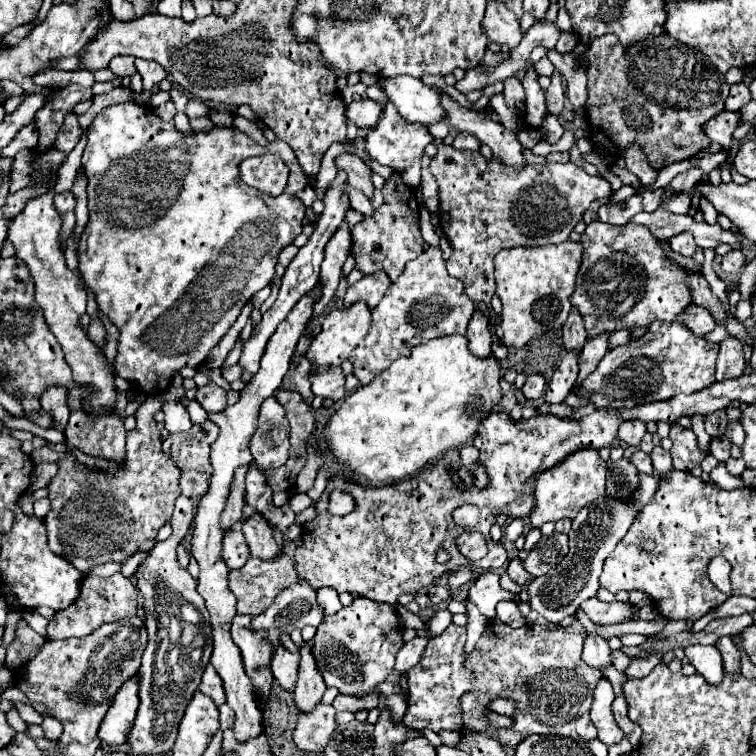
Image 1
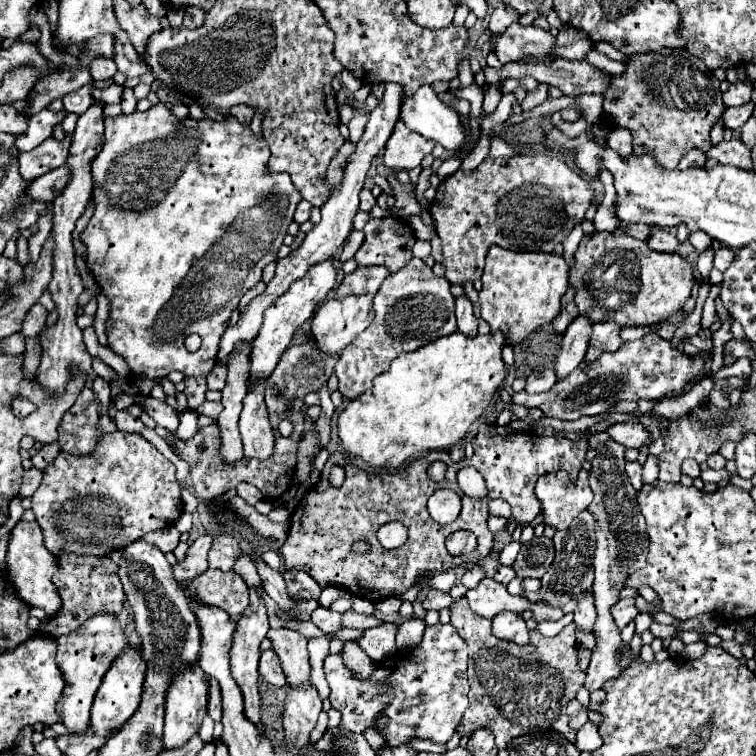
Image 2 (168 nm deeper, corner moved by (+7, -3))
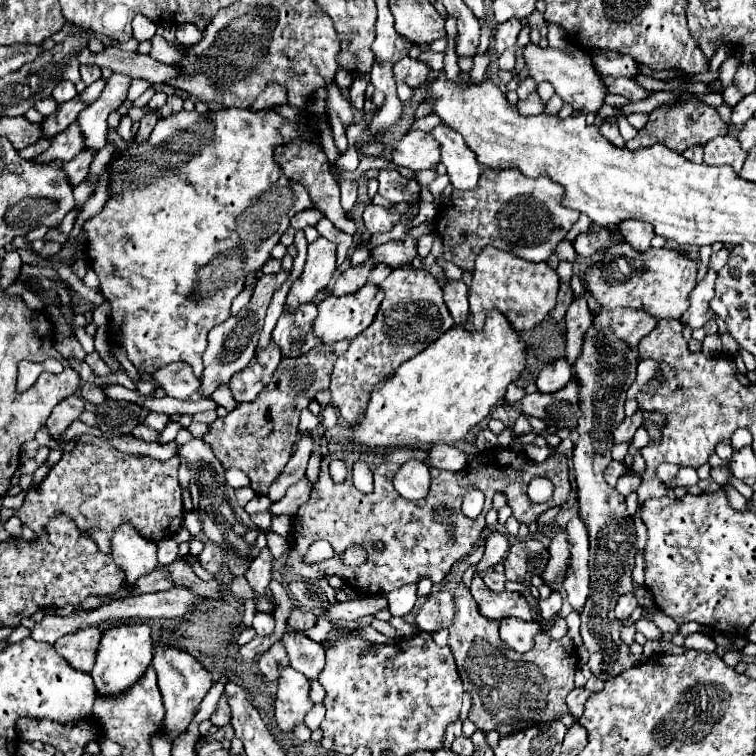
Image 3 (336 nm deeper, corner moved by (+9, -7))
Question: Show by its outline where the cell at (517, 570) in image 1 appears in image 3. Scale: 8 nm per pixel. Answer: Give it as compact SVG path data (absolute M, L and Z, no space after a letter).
M486 571L486 575L482 575L482 579L484 579L484 583L488 585L488 587L492 587L494 591L502 591L504 589L504 583L506 583L506 577L504 577L504 573L496 573L496 571Z

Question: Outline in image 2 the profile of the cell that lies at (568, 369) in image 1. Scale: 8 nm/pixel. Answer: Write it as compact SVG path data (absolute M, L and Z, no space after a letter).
M578 315L562 337L562 349L556 359L556 375L558 379L568 377L582 361L588 349L588 341L592 335L592 323L588 317Z

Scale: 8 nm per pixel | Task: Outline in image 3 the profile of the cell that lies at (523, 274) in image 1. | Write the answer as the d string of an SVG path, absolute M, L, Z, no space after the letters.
M492 245L484 247L476 259L476 269L470 285L470 313L474 317L474 327L484 329L488 311L498 309L510 321L514 331L534 329L544 321L544 317L556 307L558 293L558 275L548 263L530 263L512 253L500 251Z

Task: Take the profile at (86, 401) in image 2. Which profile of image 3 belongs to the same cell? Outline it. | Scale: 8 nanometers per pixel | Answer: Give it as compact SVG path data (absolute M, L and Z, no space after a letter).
M70 395L62 400L62 403L59 403L52 411L46 423L51 437L54 437L56 441L62 441L62 433L72 425L72 421L76 421L82 415L84 405L86 401L78 395Z

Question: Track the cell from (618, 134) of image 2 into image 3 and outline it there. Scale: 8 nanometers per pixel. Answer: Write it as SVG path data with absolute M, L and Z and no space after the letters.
M604 123L604 125L600 125L600 133L602 133L612 145L616 145L616 147L624 147L624 145L626 145L626 141L622 139L616 123Z

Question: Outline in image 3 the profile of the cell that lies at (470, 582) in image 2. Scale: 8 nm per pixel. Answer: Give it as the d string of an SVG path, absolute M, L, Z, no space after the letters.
M492 533L488 539L486 539L486 549L484 549L484 557L482 561L476 565L476 573L482 573L486 571L488 567L494 567L498 561L504 559L508 551L508 541L502 533Z

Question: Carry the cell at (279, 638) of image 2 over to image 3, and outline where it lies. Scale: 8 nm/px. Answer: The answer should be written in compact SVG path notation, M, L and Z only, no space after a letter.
M258 613L258 615L254 617L254 625L252 625L252 627L256 629L258 635L270 637L270 635L274 633L274 617L268 615L268 613Z

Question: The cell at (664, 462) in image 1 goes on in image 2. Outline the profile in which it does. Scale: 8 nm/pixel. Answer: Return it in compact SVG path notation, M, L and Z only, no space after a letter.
M648 455L646 463L642 465L642 483L648 485L658 479L658 459L654 455Z

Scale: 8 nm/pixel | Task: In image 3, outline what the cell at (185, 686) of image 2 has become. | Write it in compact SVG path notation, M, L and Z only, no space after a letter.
M156 645L152 667L156 669L158 687L160 687L160 693L164 699L164 709L166 709L160 731L164 735L168 735L170 739L176 739L180 733L186 731L186 727L194 719L202 699L206 697L208 689L212 687L212 675L192 655L182 653L176 647L164 647L164 645Z

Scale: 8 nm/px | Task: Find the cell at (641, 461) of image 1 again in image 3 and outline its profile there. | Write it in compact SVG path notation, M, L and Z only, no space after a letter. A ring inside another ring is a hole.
M625 474L618 479L616 490L624 495L624 497L627 497L630 493L636 491L641 481L642 478L640 476ZM632 487L634 487L634 489L632 489Z

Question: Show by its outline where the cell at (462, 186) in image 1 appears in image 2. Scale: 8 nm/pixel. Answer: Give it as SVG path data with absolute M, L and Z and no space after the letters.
M524 155L484 159L476 171L456 171L436 191L430 213L442 239L446 279L462 285L482 275L486 251L492 245L510 251L552 253L574 225L584 219L594 191L588 179L570 169L558 155Z

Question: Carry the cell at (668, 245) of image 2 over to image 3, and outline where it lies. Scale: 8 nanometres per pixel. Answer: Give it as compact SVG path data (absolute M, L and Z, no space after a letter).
M628 219L626 223L622 223L620 233L624 235L624 239L626 239L636 251L648 251L648 249L650 249L650 241L654 239L654 229L652 229L648 223L634 221L634 219Z

